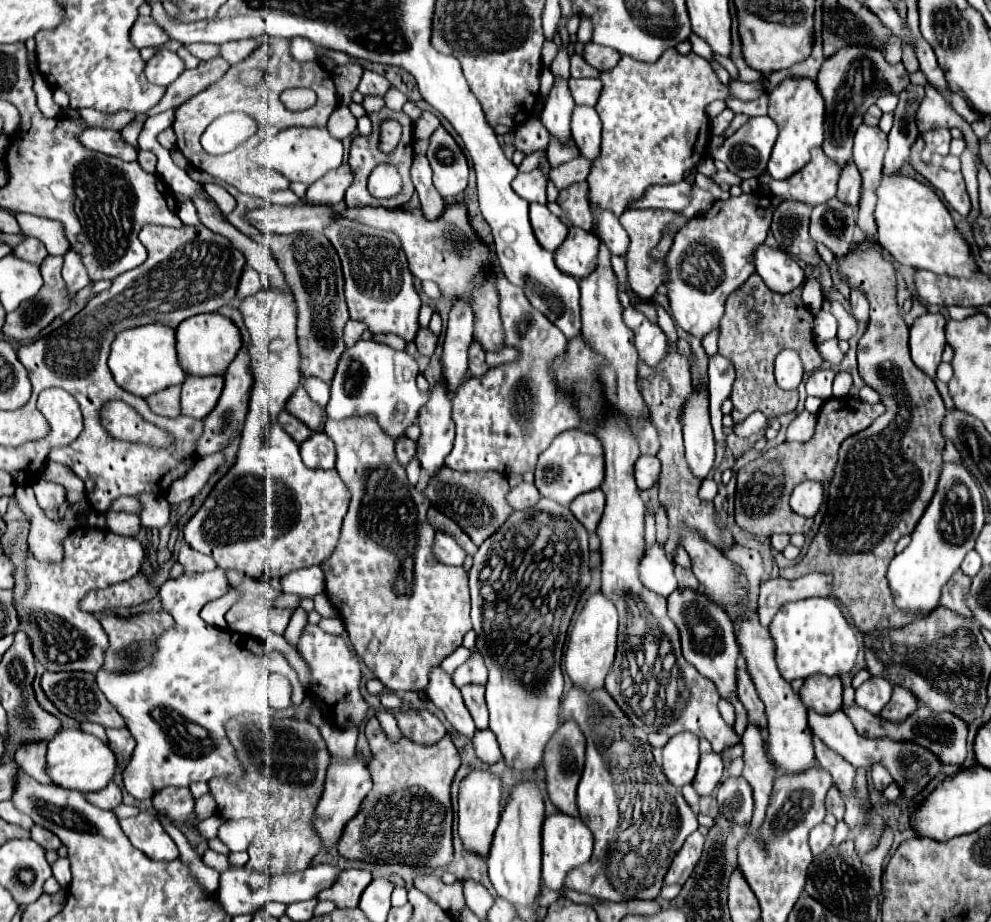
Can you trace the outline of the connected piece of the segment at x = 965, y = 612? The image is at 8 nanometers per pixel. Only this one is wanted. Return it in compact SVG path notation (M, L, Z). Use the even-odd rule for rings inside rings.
M958 570L954 580L950 580L950 584L946 584L946 590L942 590L942 606L968 620L974 620L974 614L966 604L968 590L970 590L970 580L966 580L966 576L962 576L962 572Z

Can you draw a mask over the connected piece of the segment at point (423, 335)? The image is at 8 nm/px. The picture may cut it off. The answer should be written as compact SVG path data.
M418 330L418 336L414 340L414 344L418 346L418 352L422 356L432 356L434 350L436 350L436 344L438 344L438 338L430 332L430 330Z

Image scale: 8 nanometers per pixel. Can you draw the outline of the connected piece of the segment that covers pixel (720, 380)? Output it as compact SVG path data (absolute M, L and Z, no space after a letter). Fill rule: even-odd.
M716 354L708 364L708 378L710 378L710 384L708 384L708 390L710 390L710 420L712 420L712 428L714 428L714 440L716 440L718 446L726 448L726 434L724 434L724 428L722 428L720 404L722 404L722 400L726 400L730 396L732 382L734 382L734 368L732 368L730 360Z

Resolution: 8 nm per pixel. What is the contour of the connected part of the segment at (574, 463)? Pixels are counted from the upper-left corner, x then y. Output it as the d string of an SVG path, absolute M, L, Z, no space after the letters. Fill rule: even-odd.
M580 428L566 430L540 454L536 466L536 488L542 496L568 506L576 496L590 492L602 484L602 444L594 434Z

